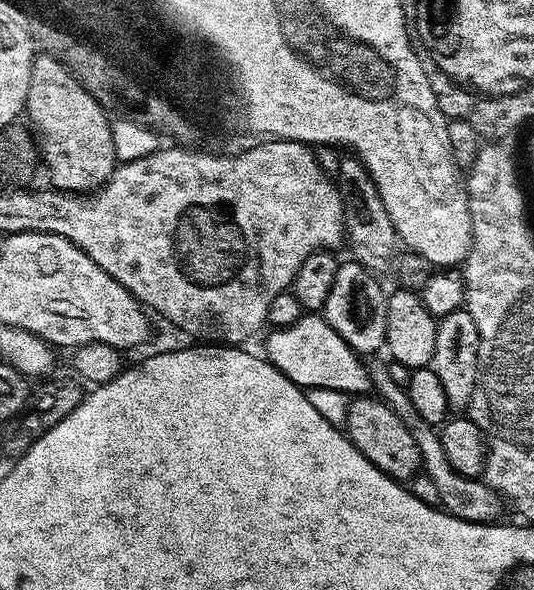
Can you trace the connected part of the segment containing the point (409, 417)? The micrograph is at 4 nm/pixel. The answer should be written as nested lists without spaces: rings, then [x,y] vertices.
[[[373,368],[371,374],[375,392],[380,400],[385,401],[396,412],[398,419],[402,419],[402,423],[406,423],[410,435],[414,435],[414,443],[418,443],[418,451],[420,452],[422,473],[429,476],[438,487],[439,508],[452,517],[463,521],[473,521],[479,525],[499,522],[501,517],[498,504],[500,503],[496,501],[493,501],[494,503],[478,503],[482,497],[482,491],[484,492],[483,482],[474,477],[464,477],[458,471],[454,471],[454,467],[450,467],[450,461],[446,459],[446,451],[442,451],[442,439],[437,426],[431,425],[418,415],[418,411],[414,409],[414,404],[408,397],[407,388],[401,383],[399,385],[384,369]]]

